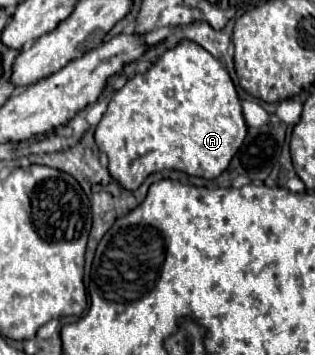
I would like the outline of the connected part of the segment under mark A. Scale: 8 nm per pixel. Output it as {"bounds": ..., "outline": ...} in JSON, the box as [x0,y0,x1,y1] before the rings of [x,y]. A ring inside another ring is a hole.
{"bounds":[95,40,247,190],"outline":[[[181,40],[175,48],[165,50],[147,72],[137,72],[115,92],[107,112],[95,128],[95,142],[109,158],[111,176],[127,190],[137,190],[141,182],[159,170],[181,170],[191,176],[217,178],[231,162],[247,134],[241,102],[227,68],[205,48],[191,40]]]}

